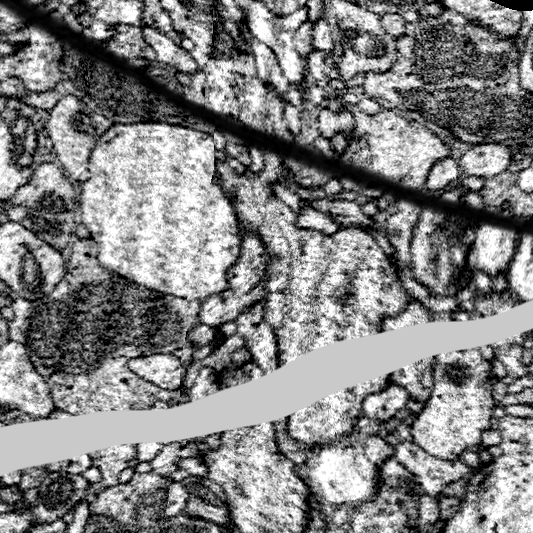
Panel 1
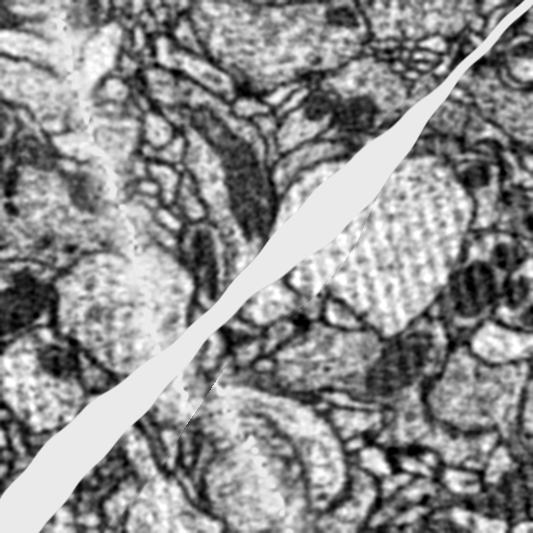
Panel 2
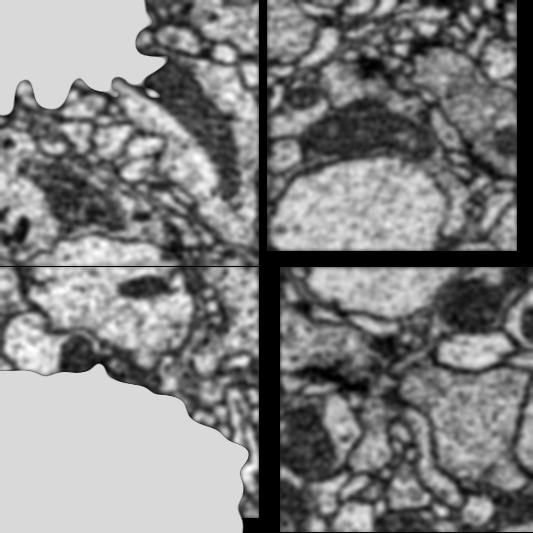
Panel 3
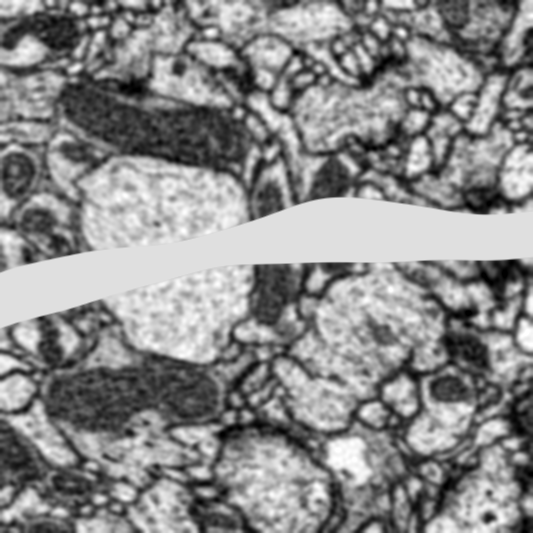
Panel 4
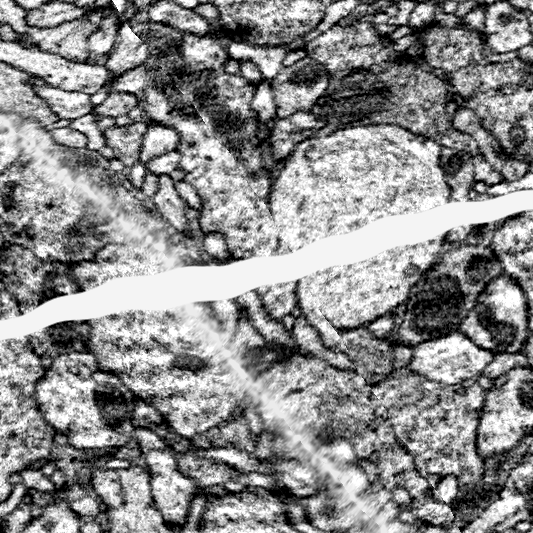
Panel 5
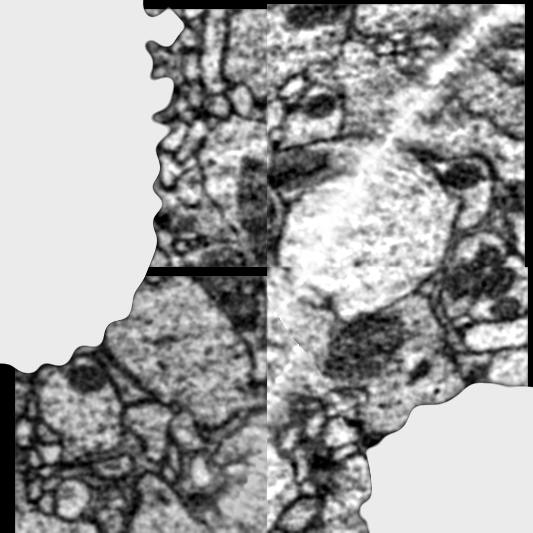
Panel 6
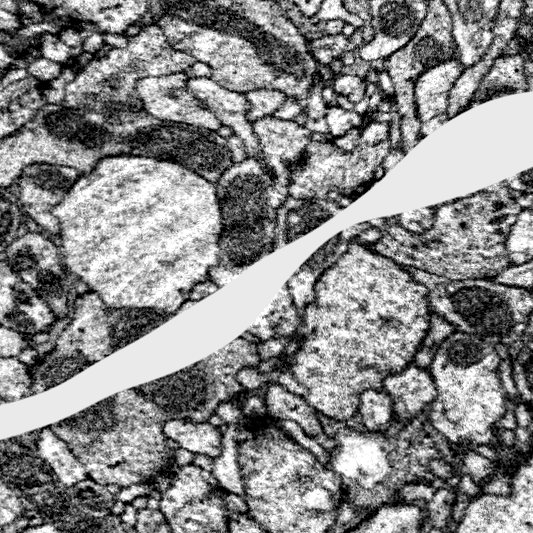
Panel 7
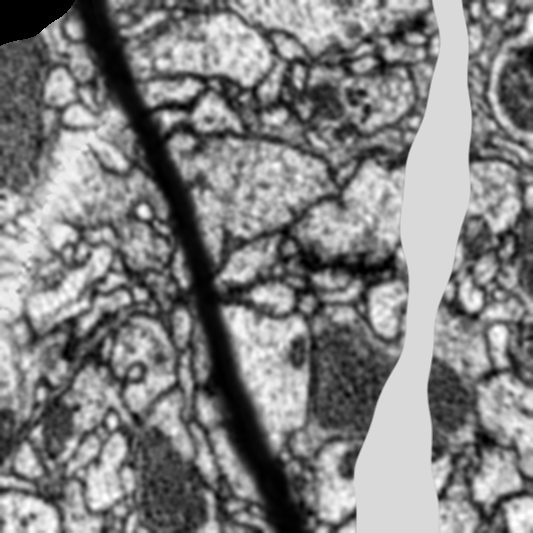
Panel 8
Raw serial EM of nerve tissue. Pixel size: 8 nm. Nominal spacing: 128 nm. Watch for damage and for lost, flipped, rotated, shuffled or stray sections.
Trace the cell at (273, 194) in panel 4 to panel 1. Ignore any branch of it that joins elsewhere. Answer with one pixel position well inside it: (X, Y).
(247, 279)

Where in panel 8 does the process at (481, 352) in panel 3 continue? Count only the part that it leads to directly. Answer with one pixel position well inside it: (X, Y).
(526, 522)

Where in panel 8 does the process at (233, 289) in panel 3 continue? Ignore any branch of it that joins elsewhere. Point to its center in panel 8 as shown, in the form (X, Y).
(358, 388)

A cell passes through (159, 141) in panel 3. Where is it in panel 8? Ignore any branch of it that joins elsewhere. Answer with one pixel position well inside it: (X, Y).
(48, 308)

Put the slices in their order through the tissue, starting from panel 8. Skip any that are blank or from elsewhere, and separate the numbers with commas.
8, 1, 4, 7, 6, 2, 5, 3

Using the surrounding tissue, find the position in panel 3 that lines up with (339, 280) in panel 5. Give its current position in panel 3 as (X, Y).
(362, 279)

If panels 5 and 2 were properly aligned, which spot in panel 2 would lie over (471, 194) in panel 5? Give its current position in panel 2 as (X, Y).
(497, 205)

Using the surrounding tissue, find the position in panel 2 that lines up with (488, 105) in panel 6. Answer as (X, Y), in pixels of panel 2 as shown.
(500, 109)

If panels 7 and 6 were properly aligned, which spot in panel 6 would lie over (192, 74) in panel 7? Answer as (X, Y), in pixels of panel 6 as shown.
(309, 82)

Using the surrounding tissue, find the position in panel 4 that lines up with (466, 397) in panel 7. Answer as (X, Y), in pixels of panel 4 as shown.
(441, 427)

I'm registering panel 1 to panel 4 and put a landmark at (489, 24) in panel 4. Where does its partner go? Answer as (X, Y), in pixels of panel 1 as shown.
(473, 89)

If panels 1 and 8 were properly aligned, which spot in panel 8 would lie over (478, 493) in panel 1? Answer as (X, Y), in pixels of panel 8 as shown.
(303, 26)

